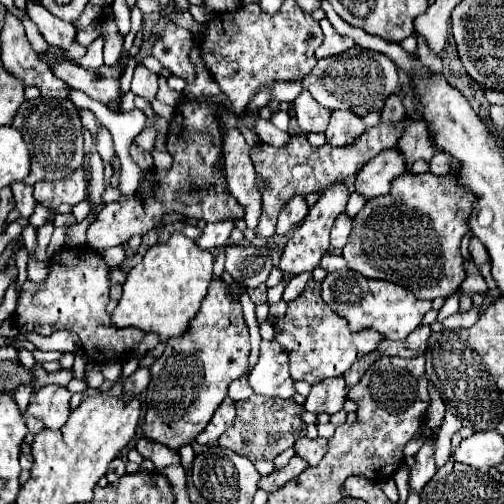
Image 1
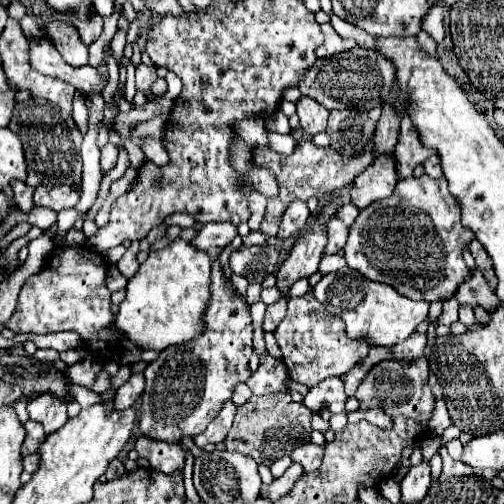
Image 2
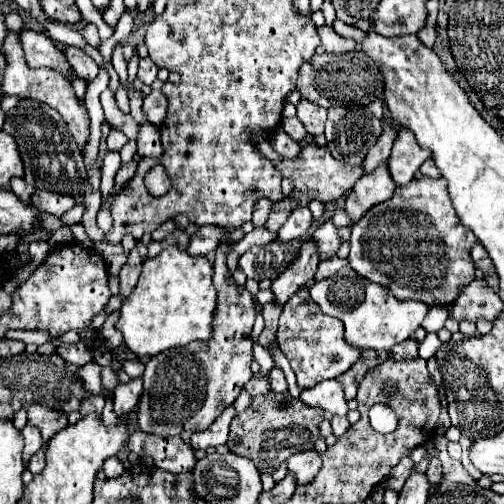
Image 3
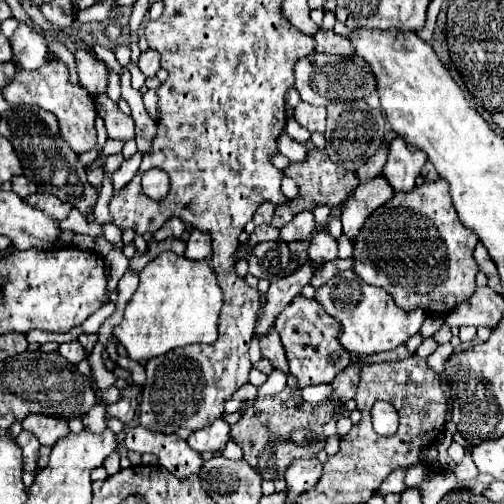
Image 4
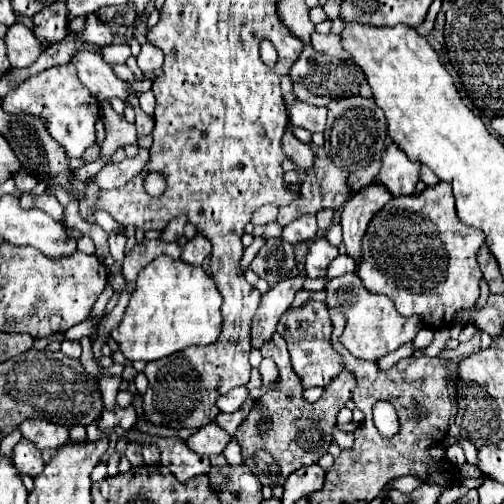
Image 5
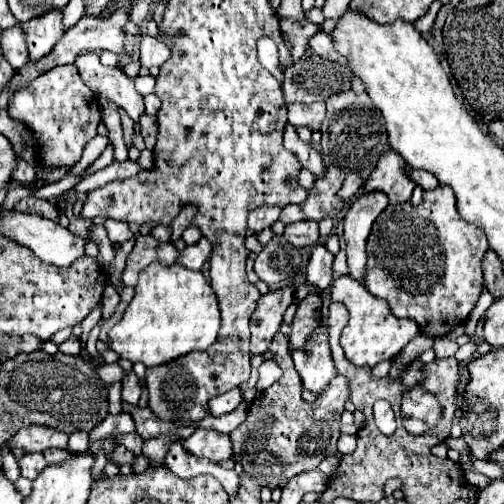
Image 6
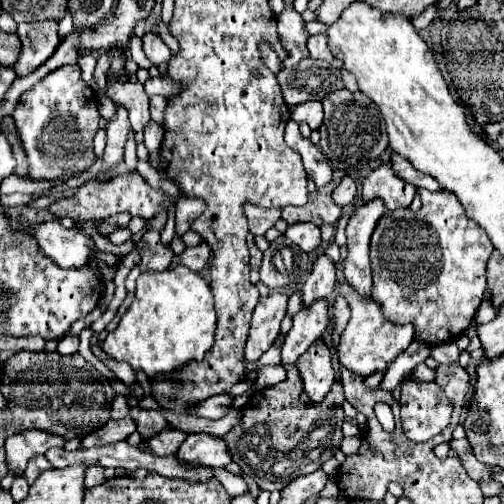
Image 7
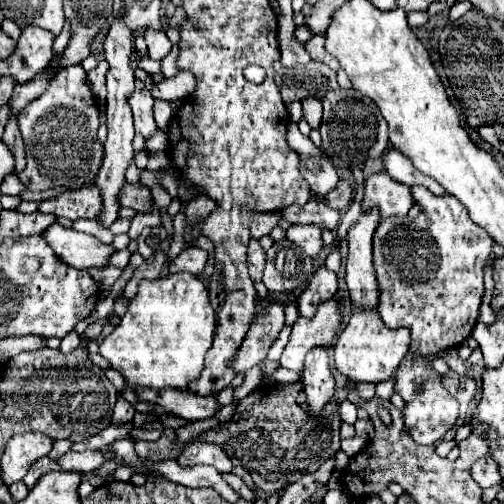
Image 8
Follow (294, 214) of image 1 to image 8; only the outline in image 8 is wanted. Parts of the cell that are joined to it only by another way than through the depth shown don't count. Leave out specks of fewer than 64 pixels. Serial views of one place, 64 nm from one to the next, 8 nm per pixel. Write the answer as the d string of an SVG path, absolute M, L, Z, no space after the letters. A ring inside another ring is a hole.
M290 226L286 230L286 238L290 242L294 242L296 246L300 246L308 256L316 258L320 254L320 250L324 248L322 244L322 230L316 226Z

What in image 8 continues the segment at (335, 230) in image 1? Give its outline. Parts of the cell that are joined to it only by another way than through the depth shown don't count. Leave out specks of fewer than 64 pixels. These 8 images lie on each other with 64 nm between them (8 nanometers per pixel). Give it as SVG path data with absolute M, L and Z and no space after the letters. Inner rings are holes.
M320 266L320 268L316 270L314 278L310 280L308 288L306 288L306 290L300 294L300 298L296 300L296 304L298 304L298 314L300 314L302 318L314 318L316 308L318 308L322 302L334 298L336 290L338 290L336 274L330 272L330 270L326 270L326 266Z

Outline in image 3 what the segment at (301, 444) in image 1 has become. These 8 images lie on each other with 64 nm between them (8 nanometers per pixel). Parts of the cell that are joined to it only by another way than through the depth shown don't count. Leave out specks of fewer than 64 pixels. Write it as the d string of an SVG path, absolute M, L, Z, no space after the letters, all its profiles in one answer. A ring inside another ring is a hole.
M316 450L312 452L300 452L288 458L286 462L288 466L288 474L292 474L296 478L296 484L310 484L316 478L316 472L320 472L322 466L322 458L318 456Z

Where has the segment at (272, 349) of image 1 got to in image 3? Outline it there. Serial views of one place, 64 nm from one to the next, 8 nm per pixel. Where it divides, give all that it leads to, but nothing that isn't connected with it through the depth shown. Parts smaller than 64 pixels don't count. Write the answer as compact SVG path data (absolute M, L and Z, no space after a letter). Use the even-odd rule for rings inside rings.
M264 376L262 380L258 380L258 378L252 378L246 386L244 386L244 390L250 394L250 396L258 396L258 394L266 394L268 392L268 376Z

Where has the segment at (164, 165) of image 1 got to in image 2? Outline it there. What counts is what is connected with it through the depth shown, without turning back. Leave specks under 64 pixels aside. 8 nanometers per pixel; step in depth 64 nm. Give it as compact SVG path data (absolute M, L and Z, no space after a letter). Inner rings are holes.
M146 136L146 138L142 138L142 152L146 154L146 158L150 160L150 162L154 162L156 166L164 166L164 164L168 164L168 152L166 152L166 148L164 148L164 144L162 144L162 140L158 140L158 138L150 138L150 136Z

